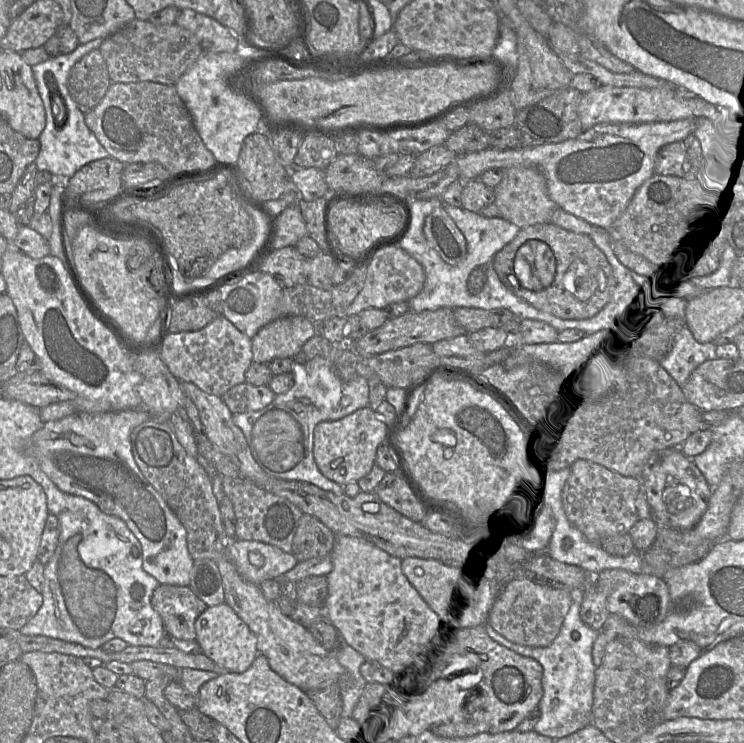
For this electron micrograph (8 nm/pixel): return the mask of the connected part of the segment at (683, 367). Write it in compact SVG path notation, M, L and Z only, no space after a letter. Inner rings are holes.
M684 326L676 334L669 354L659 362L682 387L694 369L703 362L716 358L716 345L713 342L698 342Z

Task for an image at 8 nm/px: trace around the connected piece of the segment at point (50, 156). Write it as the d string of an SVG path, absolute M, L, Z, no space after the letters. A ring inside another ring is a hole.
M103 39L80 44L73 52L50 57L32 66L36 86L45 109L46 124L39 136L40 152L35 160L38 171L49 171L56 179L67 180L84 165L110 157L94 133L87 127L84 117L68 90L68 77L72 67L86 54L100 49Z

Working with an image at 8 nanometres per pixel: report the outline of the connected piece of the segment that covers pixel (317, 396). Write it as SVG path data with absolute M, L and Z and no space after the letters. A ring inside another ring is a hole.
M321 356L306 362L293 360L291 372L294 376L294 385L289 391L276 395L274 400L261 410L234 414L233 422L242 430L254 460L268 475L283 480L308 482L336 495L342 495L343 486L326 478L316 465L313 456L314 428L322 421L339 420L369 406L367 379L359 376L344 382L336 375L330 362Z

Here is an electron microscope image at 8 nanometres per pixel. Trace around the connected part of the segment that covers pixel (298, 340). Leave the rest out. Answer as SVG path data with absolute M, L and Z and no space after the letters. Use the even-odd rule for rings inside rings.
M283 316L264 325L252 338L252 361L269 364L276 358L294 358L303 345L317 334L317 325L302 316Z

